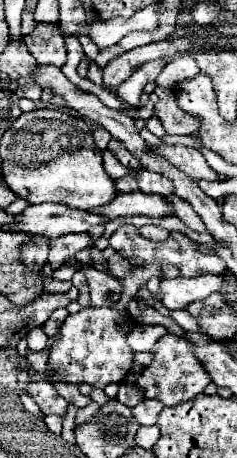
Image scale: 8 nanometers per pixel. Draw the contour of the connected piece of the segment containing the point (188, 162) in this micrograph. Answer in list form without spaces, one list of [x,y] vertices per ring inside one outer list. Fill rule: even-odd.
[[[159,144],[149,146],[155,154],[163,156],[171,166],[179,168],[191,178],[203,178],[203,180],[219,180],[219,174],[209,168],[203,154],[189,146],[171,146],[171,144]]]

